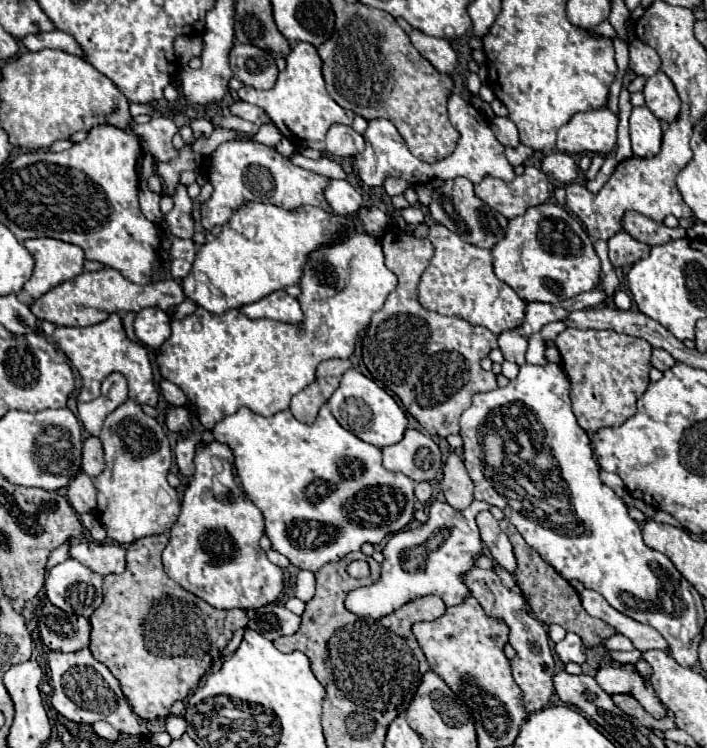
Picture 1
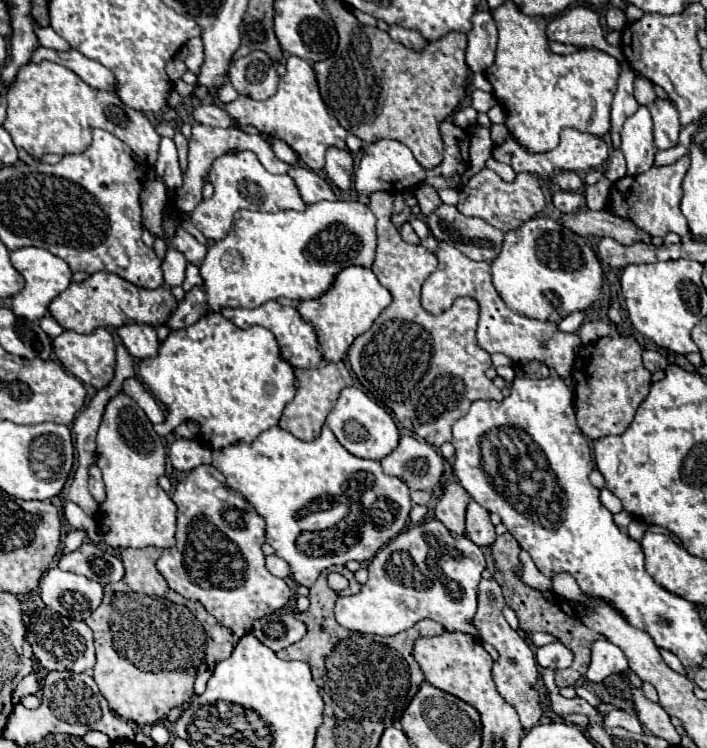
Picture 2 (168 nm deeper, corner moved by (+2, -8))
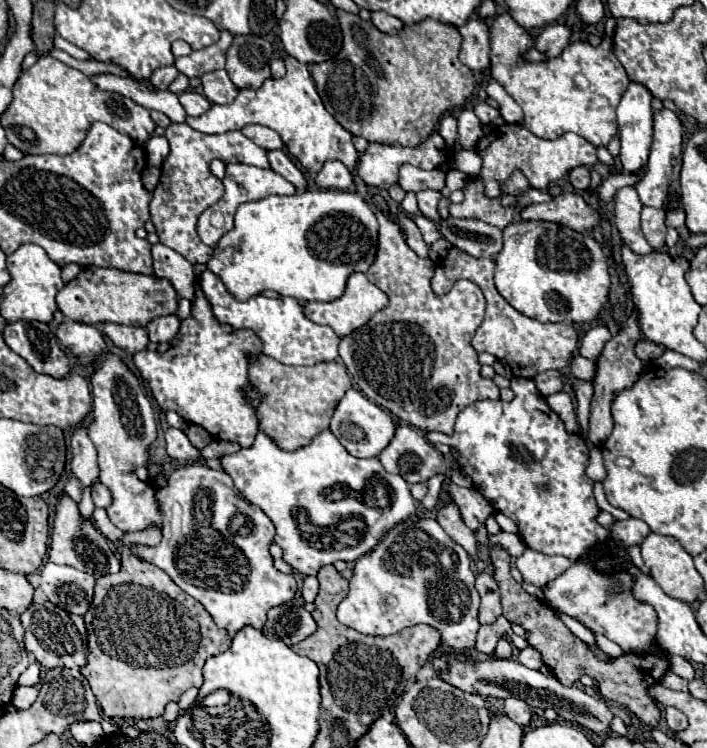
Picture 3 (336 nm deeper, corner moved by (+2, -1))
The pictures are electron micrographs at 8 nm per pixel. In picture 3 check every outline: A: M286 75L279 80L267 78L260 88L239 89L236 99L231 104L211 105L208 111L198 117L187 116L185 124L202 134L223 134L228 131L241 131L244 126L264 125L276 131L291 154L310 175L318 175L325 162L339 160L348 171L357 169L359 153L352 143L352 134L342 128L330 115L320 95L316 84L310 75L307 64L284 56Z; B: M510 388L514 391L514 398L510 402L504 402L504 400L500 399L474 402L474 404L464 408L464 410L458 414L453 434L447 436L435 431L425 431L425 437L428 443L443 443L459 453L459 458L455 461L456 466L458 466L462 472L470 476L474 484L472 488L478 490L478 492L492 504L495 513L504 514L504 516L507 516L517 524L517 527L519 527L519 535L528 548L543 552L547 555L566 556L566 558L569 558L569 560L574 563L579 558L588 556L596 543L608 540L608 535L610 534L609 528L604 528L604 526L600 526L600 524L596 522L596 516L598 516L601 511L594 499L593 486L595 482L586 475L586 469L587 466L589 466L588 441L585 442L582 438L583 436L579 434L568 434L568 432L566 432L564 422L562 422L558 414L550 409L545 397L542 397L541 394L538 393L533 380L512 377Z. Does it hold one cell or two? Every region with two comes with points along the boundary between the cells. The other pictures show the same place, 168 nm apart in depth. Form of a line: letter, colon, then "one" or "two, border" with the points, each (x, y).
A: one
B: one

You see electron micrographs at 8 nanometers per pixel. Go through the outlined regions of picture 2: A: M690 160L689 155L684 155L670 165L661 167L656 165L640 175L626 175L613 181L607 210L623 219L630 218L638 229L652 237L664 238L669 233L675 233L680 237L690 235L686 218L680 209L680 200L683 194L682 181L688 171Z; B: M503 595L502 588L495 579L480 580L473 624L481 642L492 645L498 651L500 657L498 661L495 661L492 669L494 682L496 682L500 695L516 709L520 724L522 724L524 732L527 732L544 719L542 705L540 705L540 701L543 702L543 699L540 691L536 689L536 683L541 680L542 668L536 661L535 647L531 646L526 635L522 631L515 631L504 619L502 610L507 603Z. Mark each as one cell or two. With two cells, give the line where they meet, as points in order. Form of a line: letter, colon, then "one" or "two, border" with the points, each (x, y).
A: one
B: one

